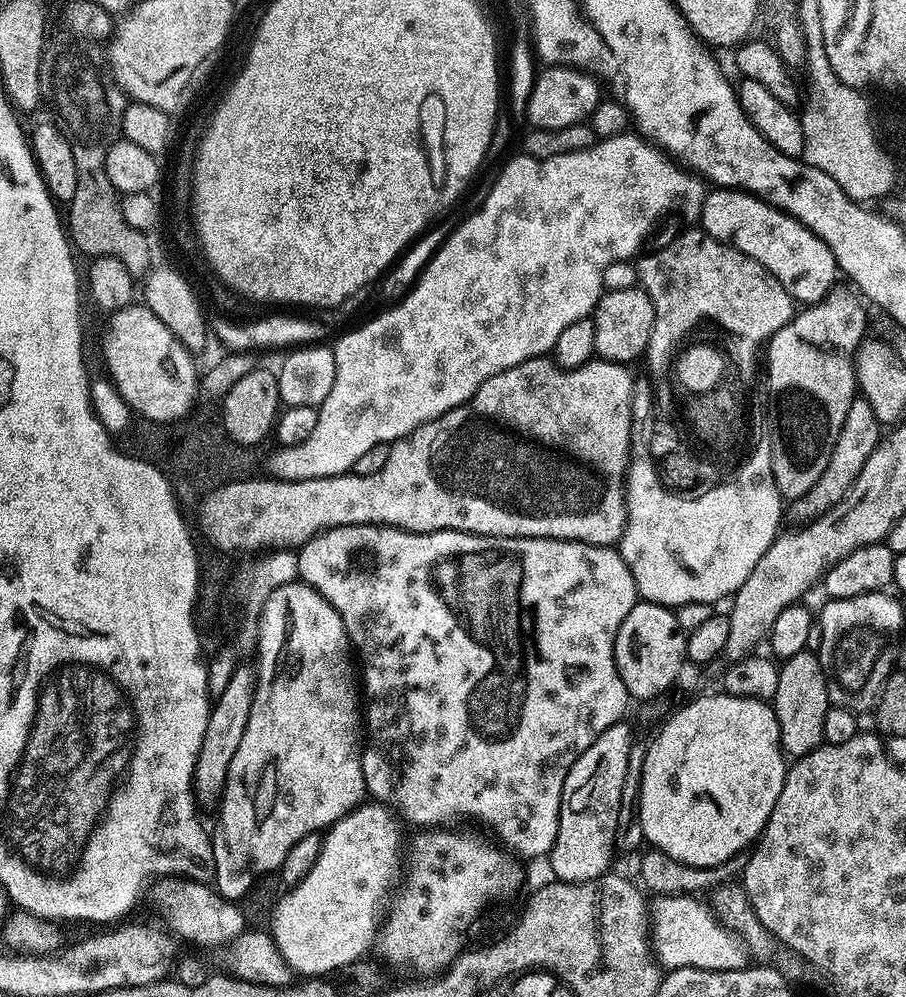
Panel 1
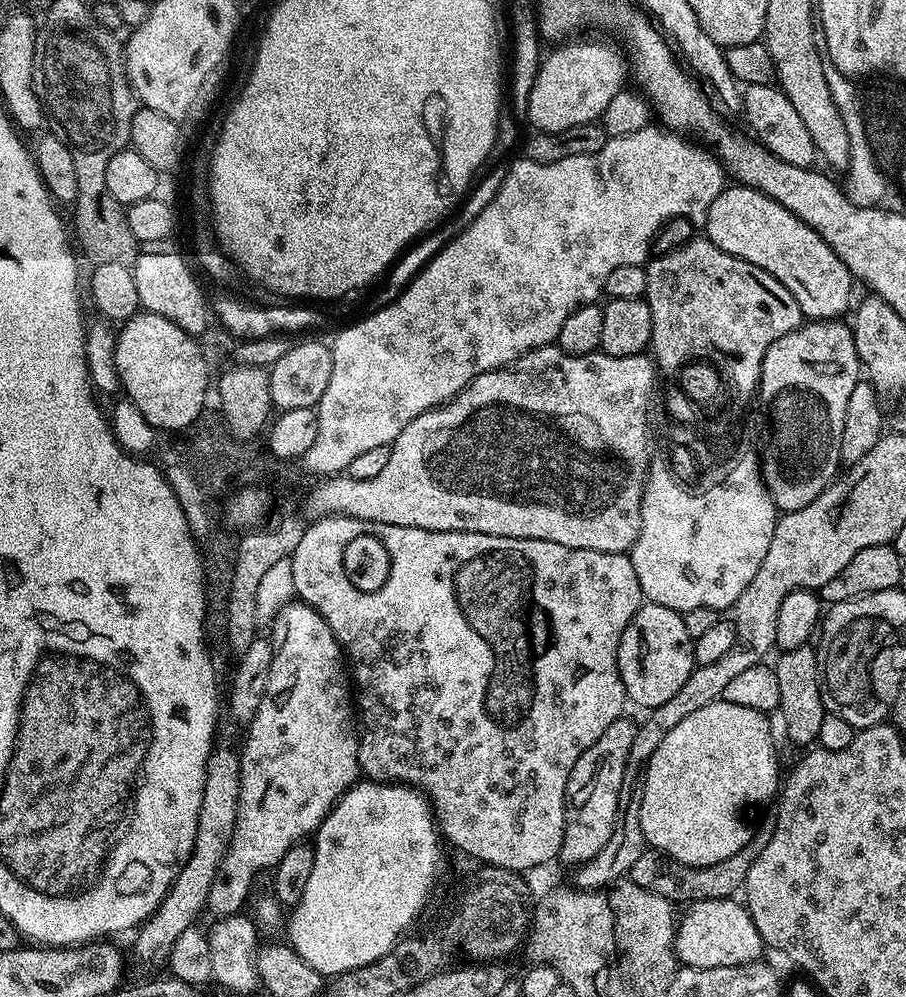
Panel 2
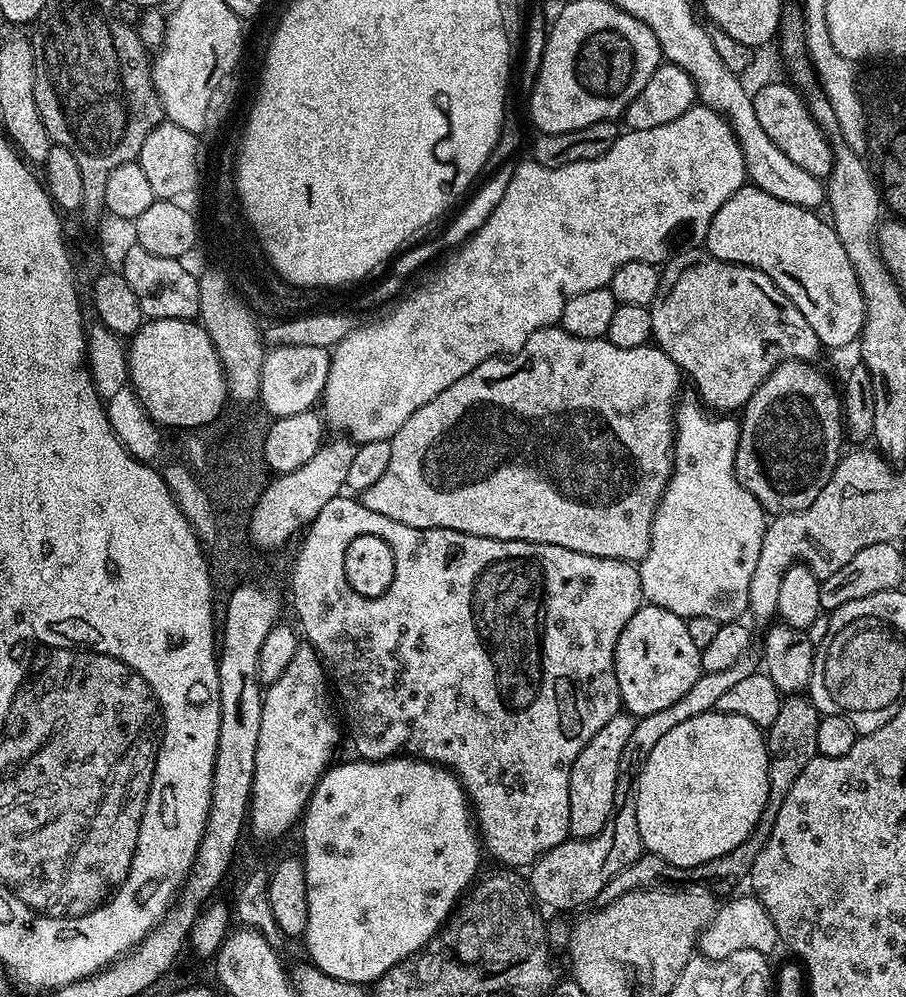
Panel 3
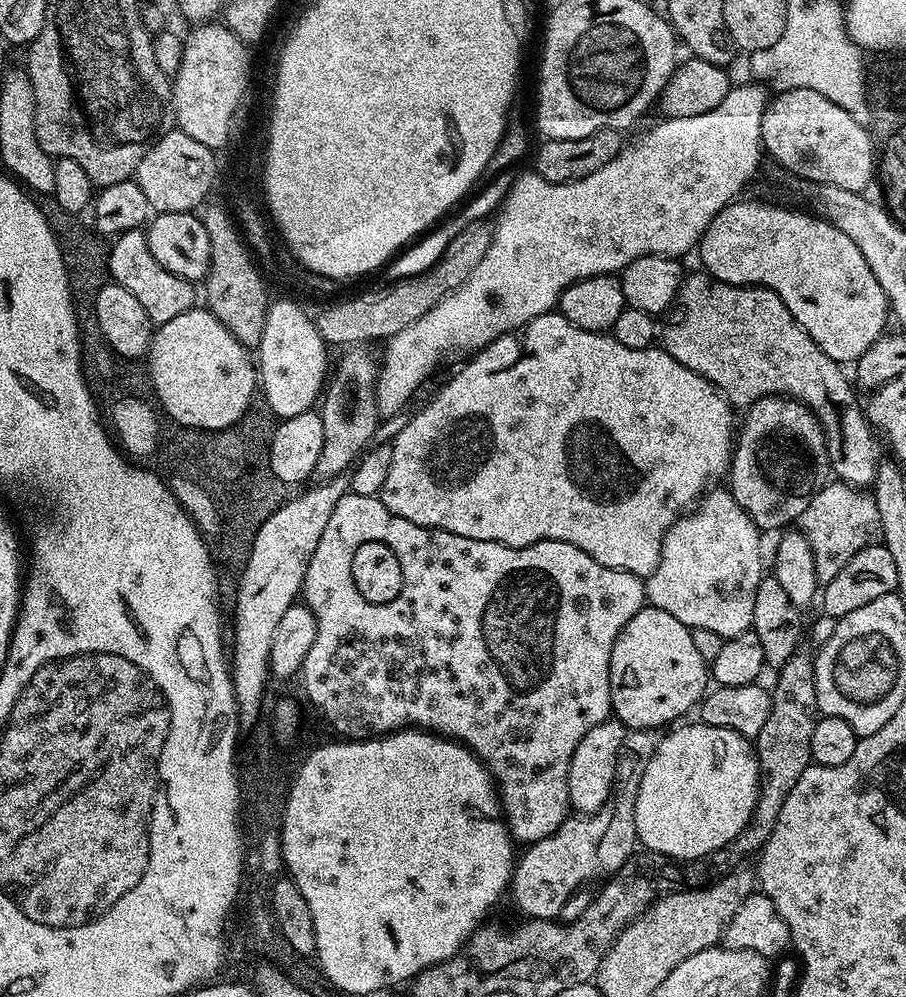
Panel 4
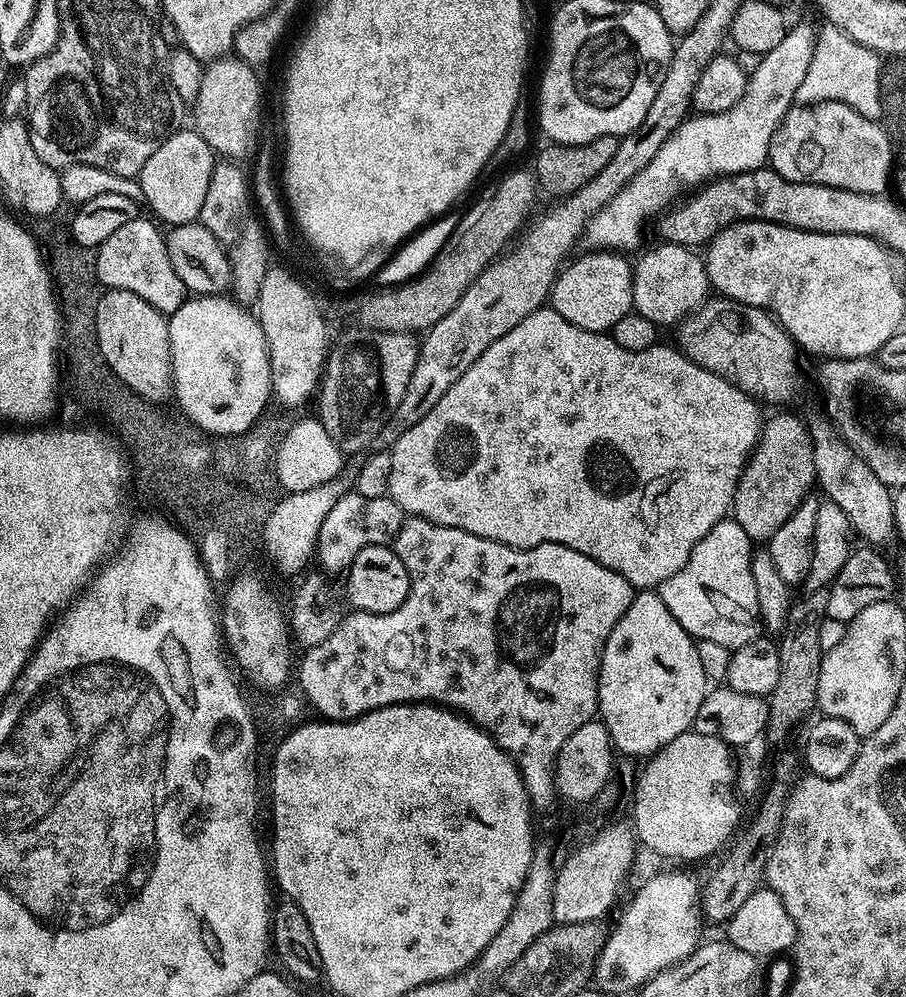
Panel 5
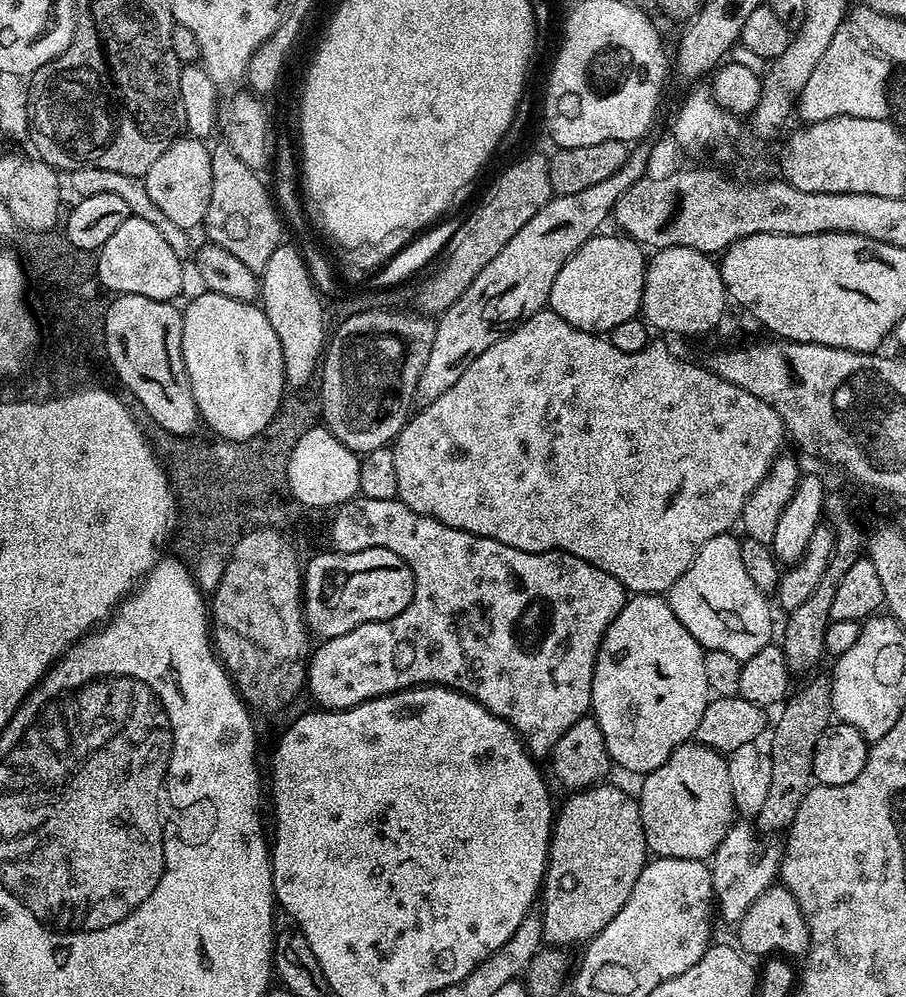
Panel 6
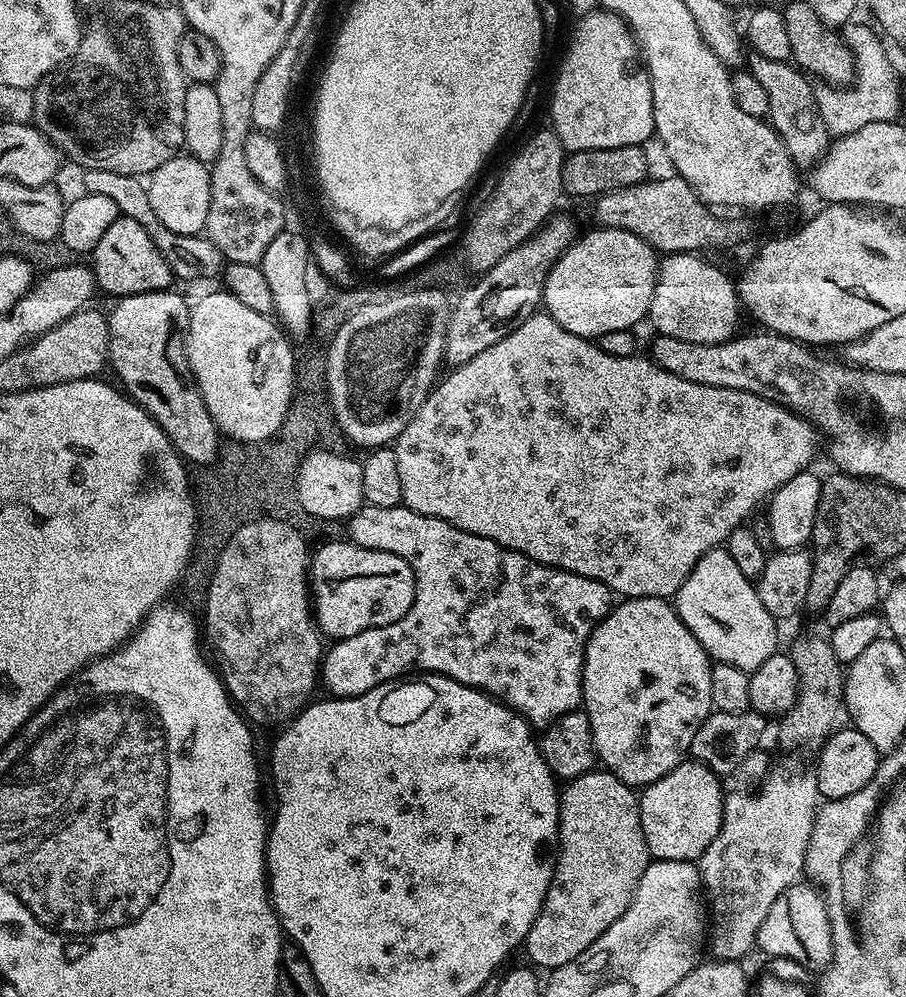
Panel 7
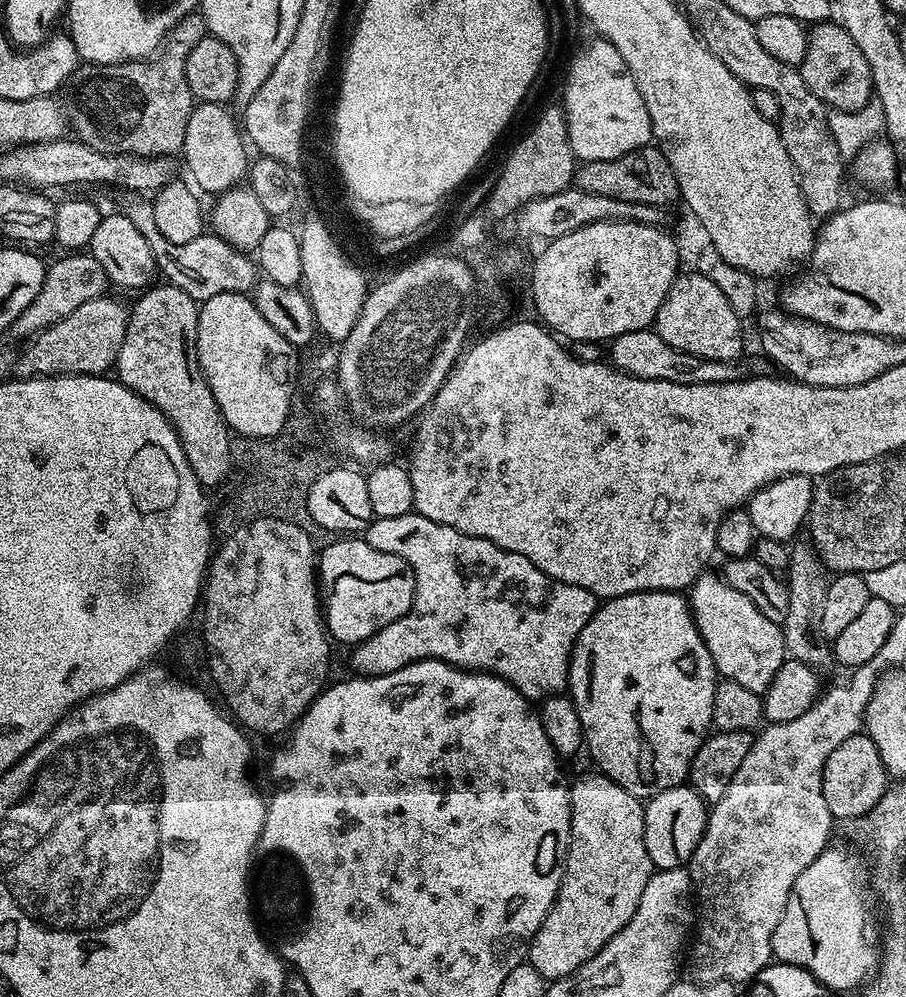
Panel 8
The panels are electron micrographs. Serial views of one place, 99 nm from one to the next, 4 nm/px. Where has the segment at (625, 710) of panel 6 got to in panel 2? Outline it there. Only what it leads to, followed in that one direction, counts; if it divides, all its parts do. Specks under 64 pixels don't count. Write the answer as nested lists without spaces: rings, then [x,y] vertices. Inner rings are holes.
[[[645,602],[634,614],[634,618],[626,626],[622,634],[622,642],[618,646],[618,670],[624,683],[624,694],[629,701],[641,704],[644,710],[651,710],[662,706],[662,702],[667,702],[669,698],[674,698],[682,686],[690,678],[692,669],[697,667],[696,659],[692,653],[694,641],[690,634],[686,634],[686,626],[681,613],[673,608],[667,608],[661,604]]]

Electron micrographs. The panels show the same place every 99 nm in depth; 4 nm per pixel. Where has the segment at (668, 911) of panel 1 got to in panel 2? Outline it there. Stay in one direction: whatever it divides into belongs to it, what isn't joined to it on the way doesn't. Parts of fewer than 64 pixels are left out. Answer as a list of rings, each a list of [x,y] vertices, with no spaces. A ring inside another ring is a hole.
[[[739,899],[693,900],[676,926],[676,959],[686,968],[717,968],[755,964],[766,952],[762,934]]]

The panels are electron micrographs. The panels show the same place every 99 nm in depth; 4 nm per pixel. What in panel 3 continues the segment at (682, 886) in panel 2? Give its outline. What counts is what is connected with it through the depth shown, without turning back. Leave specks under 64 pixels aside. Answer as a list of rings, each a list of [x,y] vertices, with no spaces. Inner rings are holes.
[[[788,694],[781,699],[778,718],[766,730],[766,743],[768,745],[768,797],[766,806],[760,815],[760,821],[746,838],[746,842],[734,846],[730,854],[722,854],[722,858],[714,858],[710,862],[702,862],[693,868],[679,868],[666,858],[658,858],[658,854],[645,851],[639,860],[626,866],[600,892],[600,904],[609,904],[627,892],[638,892],[646,888],[666,888],[669,886],[703,886],[711,892],[723,894],[731,893],[740,883],[747,881],[752,875],[754,861],[758,854],[762,854],[762,846],[770,839],[770,830],[774,830],[774,822],[778,822],[778,810],[782,810],[782,802],[786,802],[786,794],[790,794],[790,786],[798,779],[798,774],[806,770],[806,762],[810,762],[818,754],[816,739],[818,738],[818,722],[821,713],[816,711],[816,705],[804,694]]]

